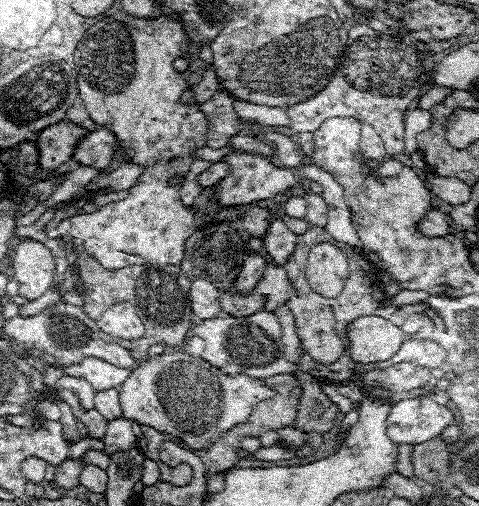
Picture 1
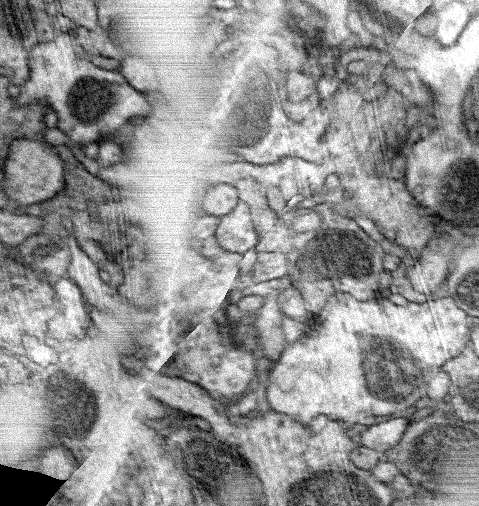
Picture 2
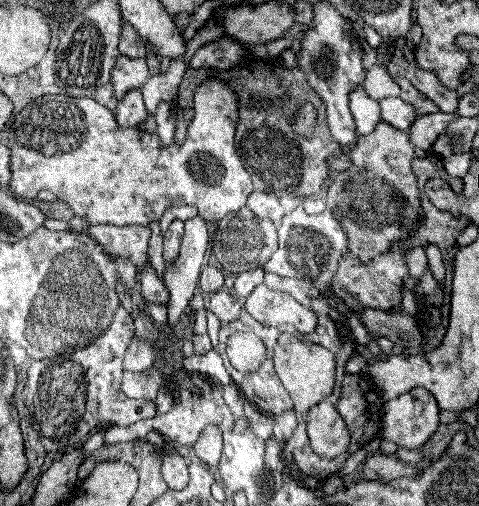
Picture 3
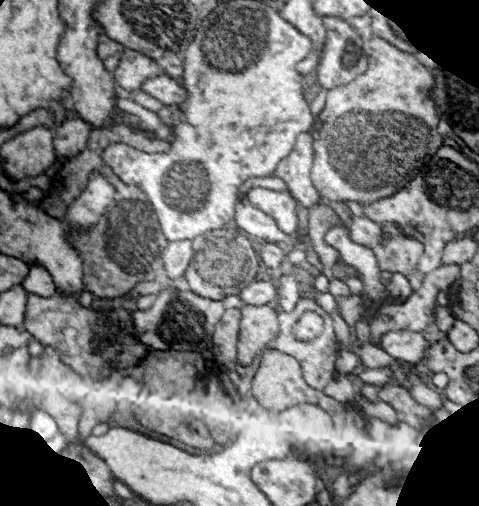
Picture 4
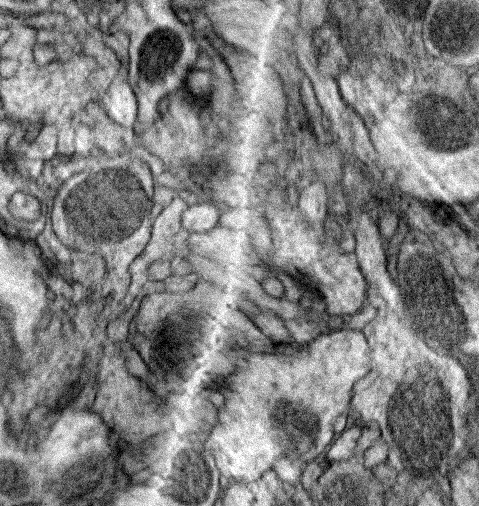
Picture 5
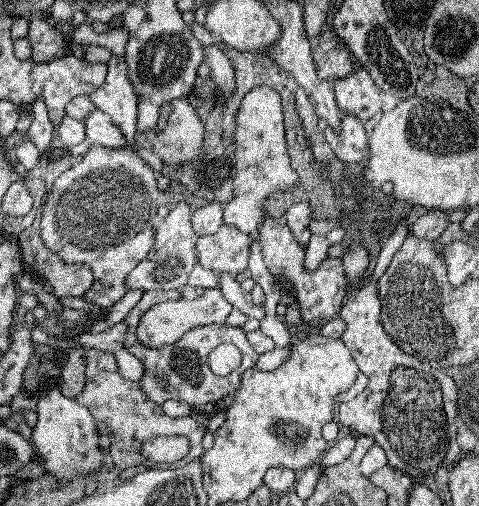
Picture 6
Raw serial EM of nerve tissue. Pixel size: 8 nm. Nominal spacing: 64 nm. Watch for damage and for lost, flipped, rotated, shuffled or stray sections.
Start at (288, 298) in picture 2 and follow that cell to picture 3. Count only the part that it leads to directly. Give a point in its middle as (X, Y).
(201, 343)

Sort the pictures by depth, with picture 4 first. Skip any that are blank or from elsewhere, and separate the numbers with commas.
4, 3, 1, 6, 5, 2

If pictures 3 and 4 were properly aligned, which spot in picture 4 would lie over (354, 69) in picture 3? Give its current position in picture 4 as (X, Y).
(12, 241)

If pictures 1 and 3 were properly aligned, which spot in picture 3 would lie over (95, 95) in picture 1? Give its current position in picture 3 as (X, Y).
(83, 113)

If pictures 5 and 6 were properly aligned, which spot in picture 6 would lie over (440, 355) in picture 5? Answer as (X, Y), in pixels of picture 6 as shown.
(428, 367)

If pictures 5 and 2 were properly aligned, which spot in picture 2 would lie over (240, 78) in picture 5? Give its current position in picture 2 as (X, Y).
(90, 179)

